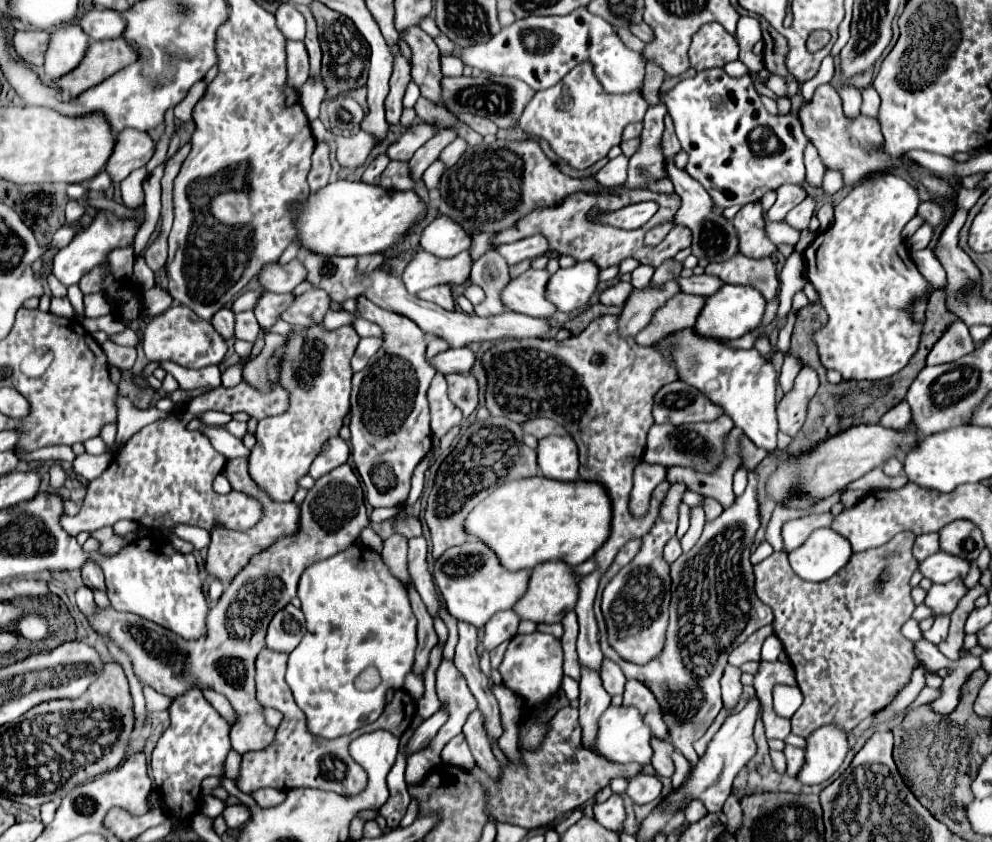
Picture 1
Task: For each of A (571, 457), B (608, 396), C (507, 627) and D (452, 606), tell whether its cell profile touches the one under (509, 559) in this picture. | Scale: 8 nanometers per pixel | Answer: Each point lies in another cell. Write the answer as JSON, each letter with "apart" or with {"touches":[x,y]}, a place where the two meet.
{"A":{"touches":[559,480]},"B":{"touches":[610,512]},"C":"apart","D":{"touches":[497,557]}}

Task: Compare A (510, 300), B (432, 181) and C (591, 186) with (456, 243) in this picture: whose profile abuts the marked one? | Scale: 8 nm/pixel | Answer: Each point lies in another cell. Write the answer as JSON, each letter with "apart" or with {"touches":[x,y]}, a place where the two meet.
{"A":"apart","B":"apart","C":{"touches":[460,226]}}

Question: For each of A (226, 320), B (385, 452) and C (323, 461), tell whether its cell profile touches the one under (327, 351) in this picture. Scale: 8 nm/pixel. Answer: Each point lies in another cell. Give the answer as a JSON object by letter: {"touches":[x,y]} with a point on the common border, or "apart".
{"A":"apart","B":{"touches":[350,392]},"C":{"touches":[320,451]}}

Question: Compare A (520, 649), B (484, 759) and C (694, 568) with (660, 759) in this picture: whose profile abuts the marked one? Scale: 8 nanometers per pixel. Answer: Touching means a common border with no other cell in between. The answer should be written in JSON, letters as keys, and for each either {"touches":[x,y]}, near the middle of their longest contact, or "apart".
{"A":"apart","B":"apart","C":{"touches":[671,743]}}

